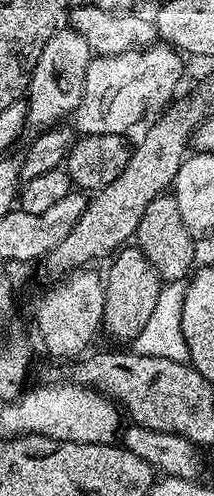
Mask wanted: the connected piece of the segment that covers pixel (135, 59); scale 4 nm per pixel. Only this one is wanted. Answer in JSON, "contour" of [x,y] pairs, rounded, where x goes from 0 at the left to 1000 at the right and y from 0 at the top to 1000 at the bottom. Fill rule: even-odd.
{"contour":[[[766,87],[579,109],[444,113],[425,117],[411,147],[397,149],[393,196],[369,196],[364,206],[388,216],[514,216],[514,272],[584,274],[589,264],[636,254],[692,224],[734,226],[813,204],[860,147],[846,117],[855,113],[818,97]]]}

